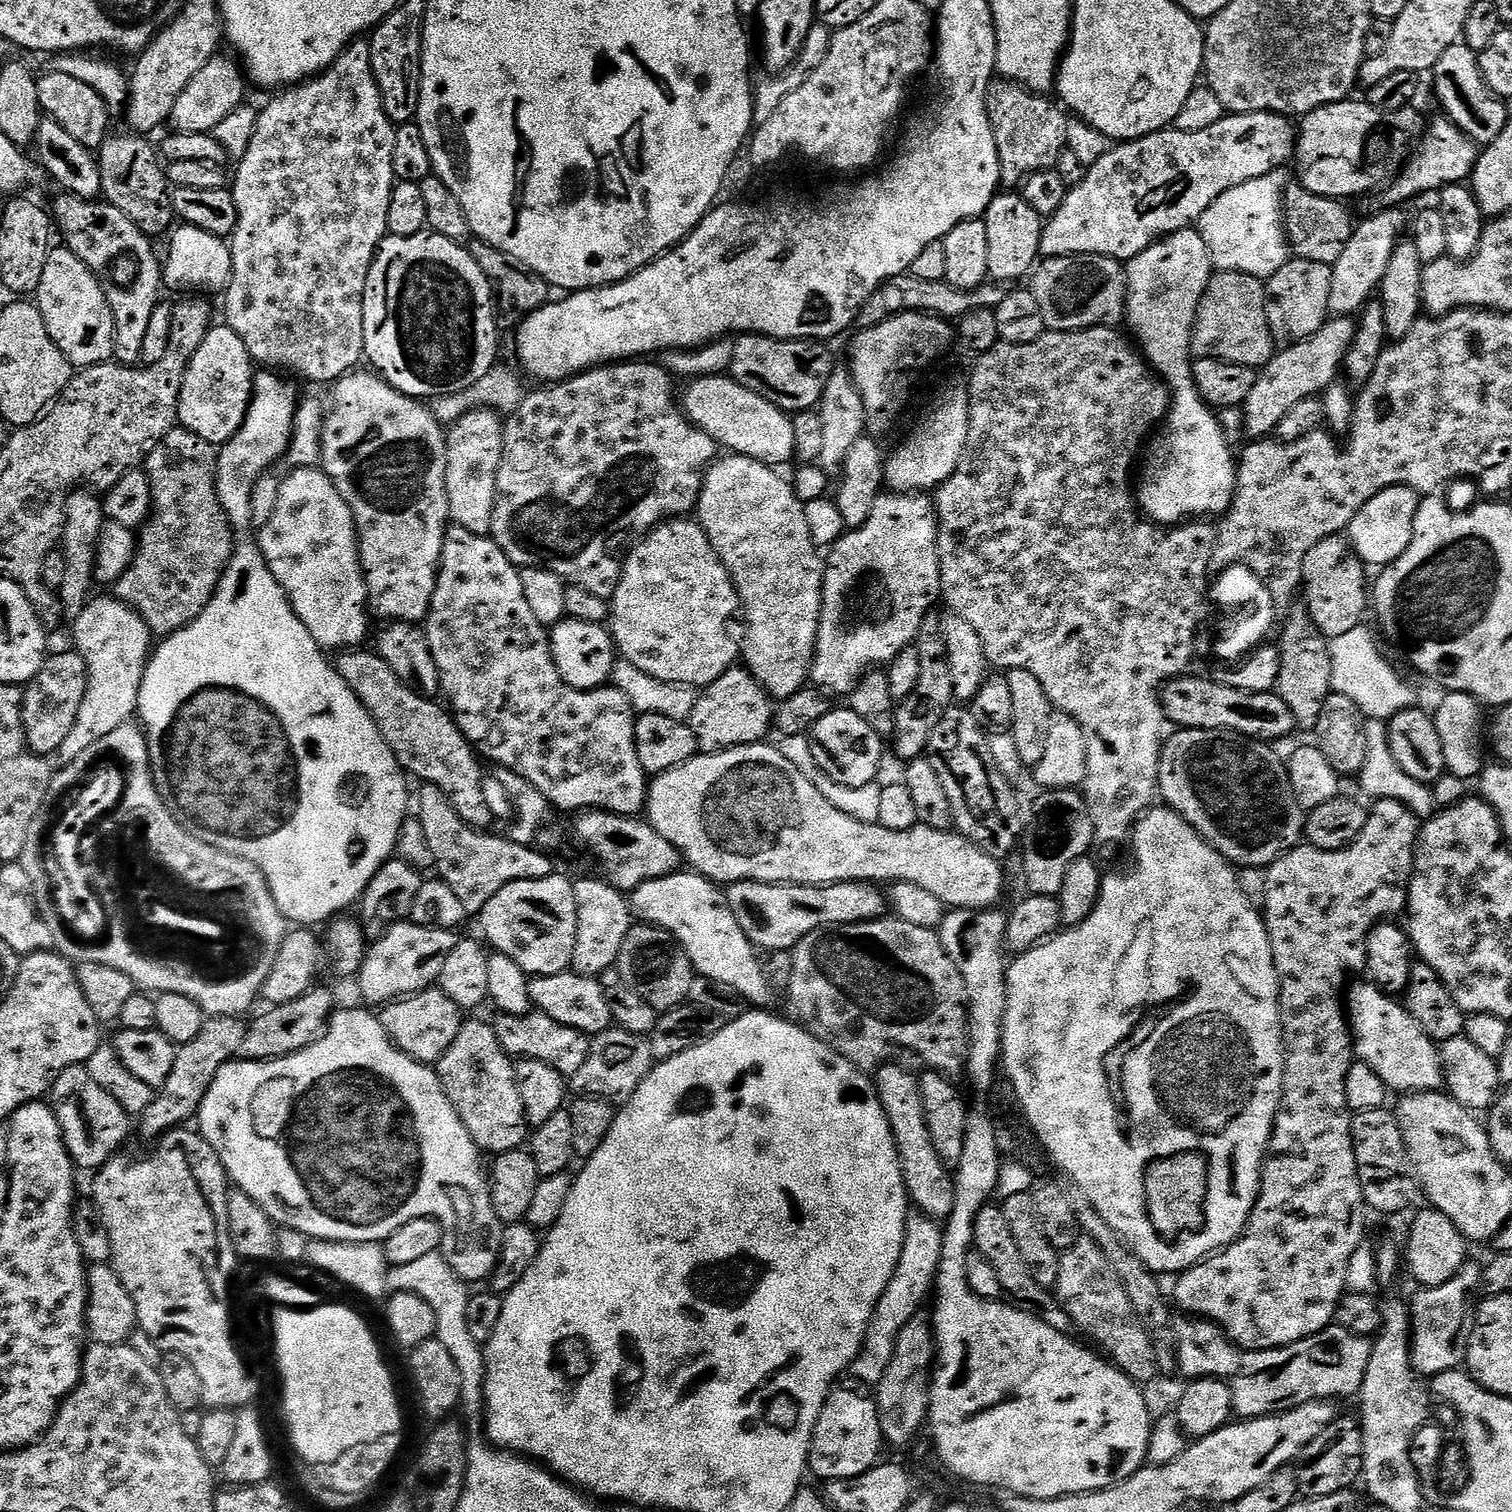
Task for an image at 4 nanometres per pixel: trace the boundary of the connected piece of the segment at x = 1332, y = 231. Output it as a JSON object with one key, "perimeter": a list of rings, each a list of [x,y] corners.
{"perimeter":[[[1299,182],[1289,183],[1284,192],[1284,228],[1288,233],[1288,243],[1293,257],[1336,264],[1346,250],[1346,242],[1350,242],[1354,219],[1348,213],[1349,205],[1343,200],[1335,200],[1322,194],[1314,194]]]}

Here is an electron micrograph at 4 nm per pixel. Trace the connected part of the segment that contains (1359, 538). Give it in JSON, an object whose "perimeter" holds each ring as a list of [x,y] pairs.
{"perimeter":[[[1399,484],[1374,494],[1374,498],[1370,498],[1370,502],[1366,502],[1366,506],[1354,514],[1346,529],[1346,536],[1365,565],[1390,565],[1403,554],[1406,546],[1410,546],[1414,534],[1414,518],[1418,514],[1421,499],[1421,493],[1407,488],[1405,484]]]}

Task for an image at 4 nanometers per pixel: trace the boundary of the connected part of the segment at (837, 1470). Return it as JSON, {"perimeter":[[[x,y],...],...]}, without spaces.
{"perimeter":[[[837,1386],[832,1389],[828,1400],[822,1406],[822,1414],[814,1426],[814,1434],[808,1451],[807,1471],[812,1472],[820,1479],[820,1482],[837,1480],[838,1478],[858,1478],[858,1474],[866,1474],[881,1459],[880,1448],[885,1447],[882,1426],[878,1422],[878,1410],[876,1401],[871,1395],[863,1396],[852,1388]]]}

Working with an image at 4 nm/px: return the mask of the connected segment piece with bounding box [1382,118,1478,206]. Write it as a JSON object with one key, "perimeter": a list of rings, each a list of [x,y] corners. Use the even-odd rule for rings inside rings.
{"perimeter":[[[1439,118],[1427,125],[1426,131],[1409,159],[1406,167],[1397,175],[1391,184],[1383,189],[1383,203],[1388,206],[1404,206],[1407,200],[1415,196],[1424,196],[1427,192],[1439,193],[1440,189],[1451,184],[1465,183],[1476,168],[1478,145],[1471,140],[1454,122],[1447,118]]]}

